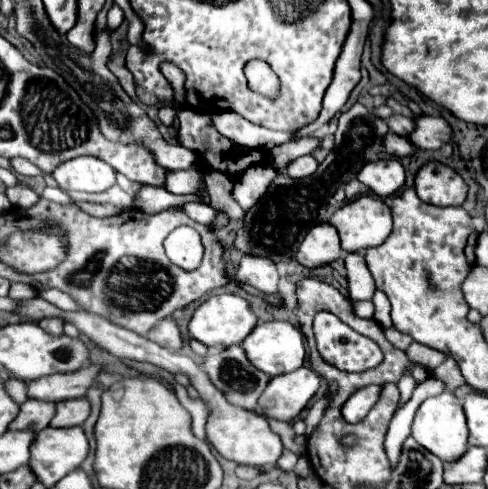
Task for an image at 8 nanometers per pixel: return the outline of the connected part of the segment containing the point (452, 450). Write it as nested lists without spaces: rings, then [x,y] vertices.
[[[442,392],[440,396],[424,400],[412,424],[412,436],[416,438],[418,444],[422,444],[426,450],[438,456],[442,462],[460,460],[460,456],[464,456],[464,452],[468,450],[468,428],[466,428],[466,416],[458,398],[450,392]]]

